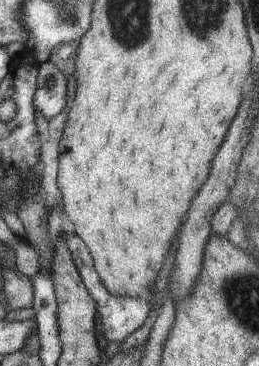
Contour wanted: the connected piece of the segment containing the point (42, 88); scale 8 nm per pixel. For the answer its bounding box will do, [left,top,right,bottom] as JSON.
[34,60,68,120]

